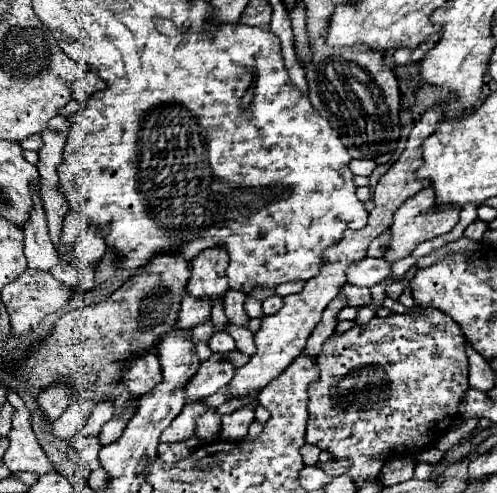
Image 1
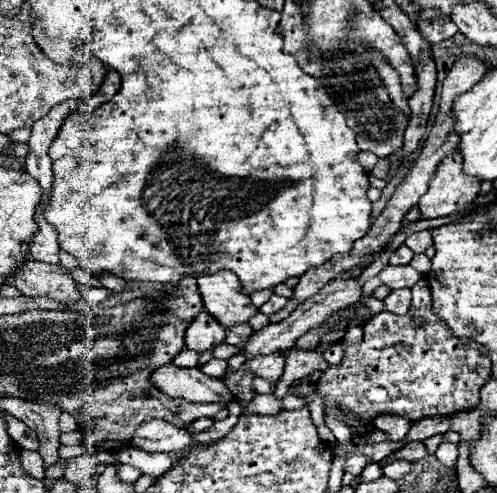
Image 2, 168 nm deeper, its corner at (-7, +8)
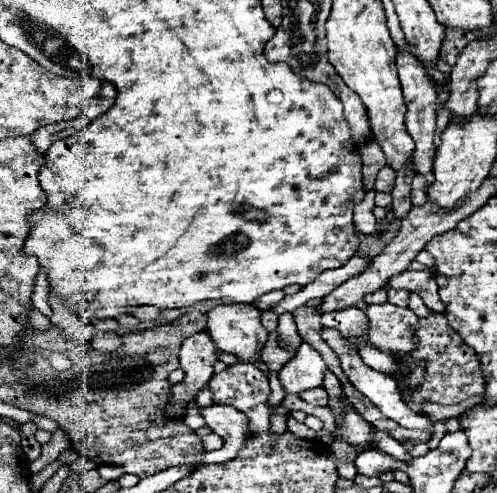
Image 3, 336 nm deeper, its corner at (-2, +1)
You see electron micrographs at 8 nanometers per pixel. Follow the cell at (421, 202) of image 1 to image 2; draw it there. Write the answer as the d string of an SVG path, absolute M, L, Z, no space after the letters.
M452 154L440 164L428 192L420 198L418 208L422 218L442 218L470 206L480 192L480 180L464 176L460 156Z

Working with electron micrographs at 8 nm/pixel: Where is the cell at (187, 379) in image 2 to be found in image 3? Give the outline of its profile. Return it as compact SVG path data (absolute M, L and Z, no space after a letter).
M227 405L205 407L201 409L201 415L207 427L225 441L221 451L207 453L205 463L221 463L239 457L239 451L253 437L249 429L249 419L241 411L235 411L235 407L227 407Z

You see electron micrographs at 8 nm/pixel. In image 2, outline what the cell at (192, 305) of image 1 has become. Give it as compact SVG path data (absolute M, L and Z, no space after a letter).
M202 310L196 320L192 320L186 328L186 348L196 348L196 352L214 350L216 344L224 342L224 334L226 330L218 324L218 320L214 320L212 316L208 316L206 310Z

